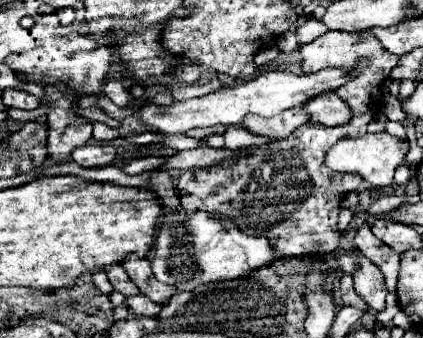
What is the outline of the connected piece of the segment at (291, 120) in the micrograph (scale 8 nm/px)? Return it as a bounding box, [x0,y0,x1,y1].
[244,107,310,139]

